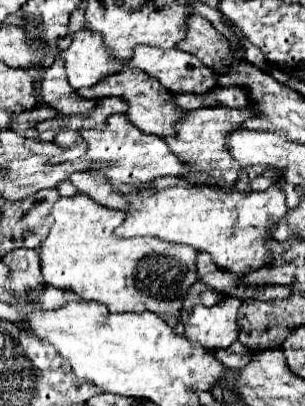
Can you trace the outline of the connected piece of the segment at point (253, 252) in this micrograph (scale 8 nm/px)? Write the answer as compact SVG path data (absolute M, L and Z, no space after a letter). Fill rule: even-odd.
M169 176L159 178L155 186L157 194L151 198L129 196L131 210L125 224L115 230L117 236L155 236L167 242L189 244L199 252L211 254L217 266L235 274L247 274L275 262L265 242L273 240L271 228L289 212L279 184L271 184L263 192L241 192Z

